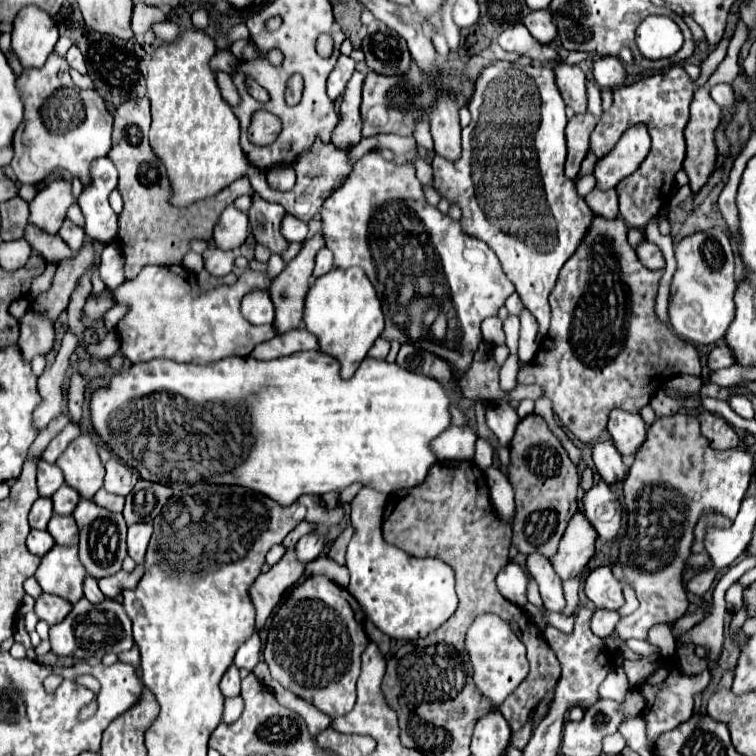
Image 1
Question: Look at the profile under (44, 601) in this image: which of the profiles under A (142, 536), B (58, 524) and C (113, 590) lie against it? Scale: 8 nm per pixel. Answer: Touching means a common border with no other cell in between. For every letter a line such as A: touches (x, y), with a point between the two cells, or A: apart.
A: apart
B: apart
C: apart

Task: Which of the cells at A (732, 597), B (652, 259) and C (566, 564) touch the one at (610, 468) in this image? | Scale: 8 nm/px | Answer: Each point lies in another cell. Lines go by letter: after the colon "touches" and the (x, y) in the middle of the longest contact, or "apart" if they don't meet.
A: apart
B: apart
C: apart

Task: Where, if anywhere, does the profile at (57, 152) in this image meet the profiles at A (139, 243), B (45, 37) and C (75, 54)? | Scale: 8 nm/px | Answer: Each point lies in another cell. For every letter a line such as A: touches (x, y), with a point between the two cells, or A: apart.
A: touches (111, 136)
B: touches (41, 65)
C: touches (67, 61)

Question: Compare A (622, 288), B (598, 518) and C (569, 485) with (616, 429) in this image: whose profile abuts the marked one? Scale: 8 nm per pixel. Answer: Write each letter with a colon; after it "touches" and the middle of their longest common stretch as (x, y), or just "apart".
A: touches (619, 408)
B: apart
C: apart

